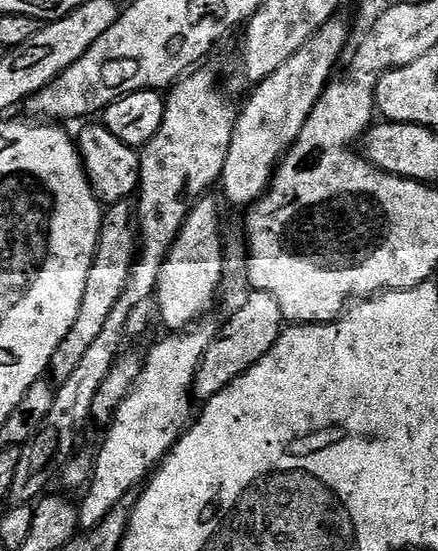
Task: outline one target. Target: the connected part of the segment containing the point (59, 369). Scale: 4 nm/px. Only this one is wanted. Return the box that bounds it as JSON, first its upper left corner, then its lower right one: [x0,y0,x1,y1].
[49,201,139,384]

